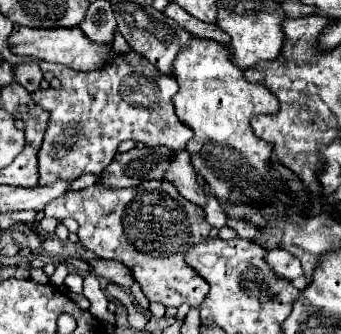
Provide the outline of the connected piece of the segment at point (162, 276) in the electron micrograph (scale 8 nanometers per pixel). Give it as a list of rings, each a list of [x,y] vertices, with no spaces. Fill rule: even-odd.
[[[151,180],[125,190],[101,190],[101,186],[89,186],[81,192],[67,192],[45,206],[45,217],[55,216],[75,218],[79,224],[79,242],[97,258],[109,258],[129,266],[135,282],[141,286],[149,302],[161,302],[163,306],[181,306],[183,302],[187,302],[189,306],[199,306],[205,294],[209,292],[207,282],[193,268],[185,266],[185,254],[189,246],[195,246],[197,242],[209,236],[211,226],[205,220],[203,208],[181,198],[181,194],[177,194],[177,188],[171,182]]]

